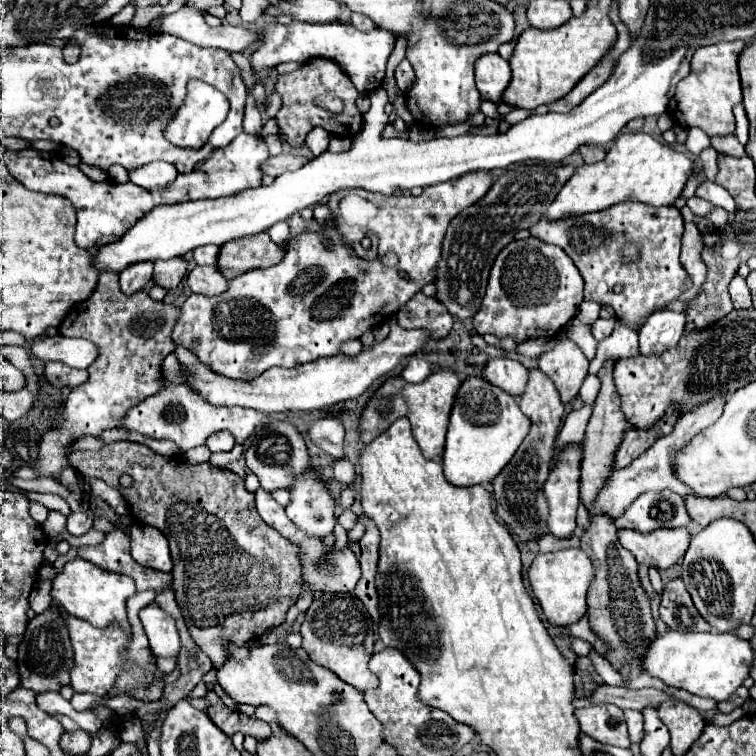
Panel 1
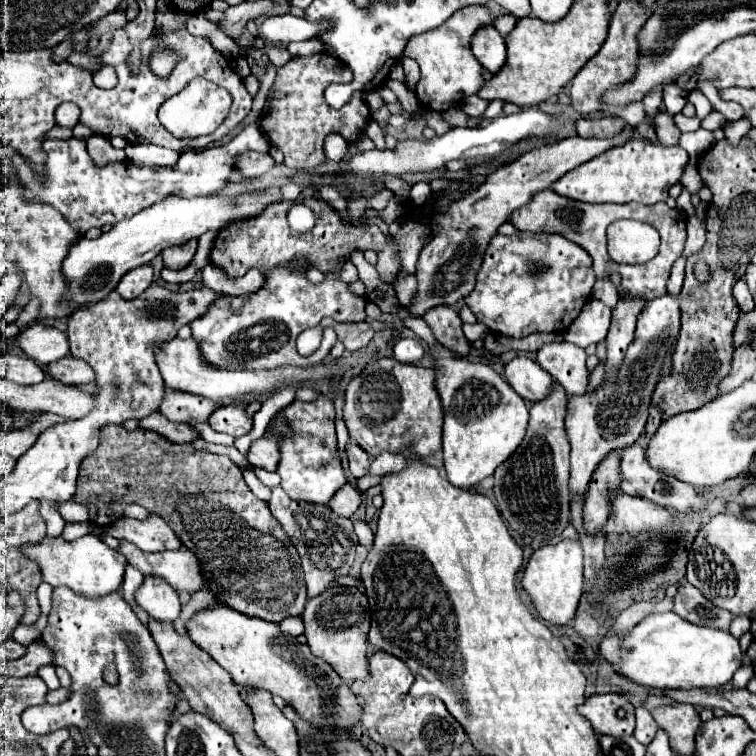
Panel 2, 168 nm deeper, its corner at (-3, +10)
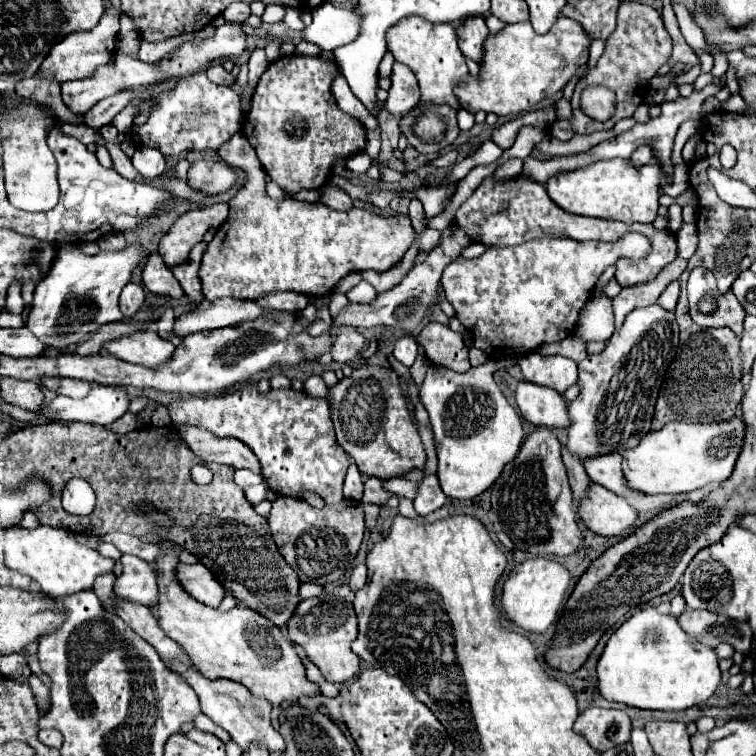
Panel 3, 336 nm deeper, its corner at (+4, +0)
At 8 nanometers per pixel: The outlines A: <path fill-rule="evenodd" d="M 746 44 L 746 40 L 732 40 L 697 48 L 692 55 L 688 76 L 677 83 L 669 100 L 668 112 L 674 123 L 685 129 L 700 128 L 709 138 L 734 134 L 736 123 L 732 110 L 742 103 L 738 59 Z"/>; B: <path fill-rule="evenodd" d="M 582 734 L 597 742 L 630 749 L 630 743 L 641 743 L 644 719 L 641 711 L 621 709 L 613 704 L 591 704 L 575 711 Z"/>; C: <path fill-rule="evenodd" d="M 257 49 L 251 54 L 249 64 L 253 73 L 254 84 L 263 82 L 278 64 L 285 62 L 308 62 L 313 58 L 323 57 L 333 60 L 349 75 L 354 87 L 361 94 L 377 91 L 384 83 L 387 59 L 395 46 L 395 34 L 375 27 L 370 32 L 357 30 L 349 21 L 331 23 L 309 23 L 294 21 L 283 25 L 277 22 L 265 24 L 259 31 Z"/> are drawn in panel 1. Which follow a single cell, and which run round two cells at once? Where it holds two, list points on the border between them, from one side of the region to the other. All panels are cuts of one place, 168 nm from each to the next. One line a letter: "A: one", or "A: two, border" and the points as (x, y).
A: one
B: two, border (624, 709), (623, 717), (630, 742)
C: one

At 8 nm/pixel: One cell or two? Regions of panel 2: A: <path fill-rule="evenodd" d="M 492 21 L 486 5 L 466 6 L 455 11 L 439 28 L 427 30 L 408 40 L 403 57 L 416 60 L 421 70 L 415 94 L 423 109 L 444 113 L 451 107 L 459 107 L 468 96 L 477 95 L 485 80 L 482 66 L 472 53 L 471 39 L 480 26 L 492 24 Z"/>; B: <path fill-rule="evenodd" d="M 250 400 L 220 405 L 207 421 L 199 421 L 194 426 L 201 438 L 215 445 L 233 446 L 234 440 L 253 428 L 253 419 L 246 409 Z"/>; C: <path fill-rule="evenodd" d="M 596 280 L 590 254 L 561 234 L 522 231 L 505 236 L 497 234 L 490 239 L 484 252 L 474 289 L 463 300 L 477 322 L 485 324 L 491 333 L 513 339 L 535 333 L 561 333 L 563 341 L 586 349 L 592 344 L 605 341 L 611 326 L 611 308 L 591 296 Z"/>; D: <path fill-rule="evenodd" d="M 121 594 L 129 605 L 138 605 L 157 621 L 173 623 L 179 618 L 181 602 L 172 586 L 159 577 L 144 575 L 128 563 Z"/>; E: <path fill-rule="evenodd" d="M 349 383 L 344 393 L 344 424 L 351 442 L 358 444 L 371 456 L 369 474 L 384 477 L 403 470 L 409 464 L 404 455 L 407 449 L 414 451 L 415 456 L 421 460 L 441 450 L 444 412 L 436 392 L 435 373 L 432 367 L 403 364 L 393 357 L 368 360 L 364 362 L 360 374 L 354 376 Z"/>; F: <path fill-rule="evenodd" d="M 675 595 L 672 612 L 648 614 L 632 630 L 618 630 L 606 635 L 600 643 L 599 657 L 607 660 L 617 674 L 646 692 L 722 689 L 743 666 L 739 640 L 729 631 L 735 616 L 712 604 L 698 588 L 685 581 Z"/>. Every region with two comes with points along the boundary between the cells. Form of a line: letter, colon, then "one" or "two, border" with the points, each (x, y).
A: one
B: two, border (207, 421), (213, 429), (229, 434), (234, 439)
C: two, border (591, 296), (583, 304), (579, 313), (567, 328), (561, 333)
D: two, border (144, 575), (133, 594), (134, 600), (137, 603)
E: two, border (403, 453), (393, 453), (384, 450), (377, 456), (371, 457)
F: two, border (673, 611), (691, 623), (728, 631)

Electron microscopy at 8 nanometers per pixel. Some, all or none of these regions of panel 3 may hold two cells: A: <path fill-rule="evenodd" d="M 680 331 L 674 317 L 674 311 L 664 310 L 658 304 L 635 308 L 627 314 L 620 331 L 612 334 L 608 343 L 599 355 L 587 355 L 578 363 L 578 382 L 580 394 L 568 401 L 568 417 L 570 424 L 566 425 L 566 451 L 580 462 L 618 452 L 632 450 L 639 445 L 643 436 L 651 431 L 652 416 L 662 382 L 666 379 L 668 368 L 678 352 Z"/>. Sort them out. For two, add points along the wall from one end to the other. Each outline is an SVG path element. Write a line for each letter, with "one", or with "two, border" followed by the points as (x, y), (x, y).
A: one

